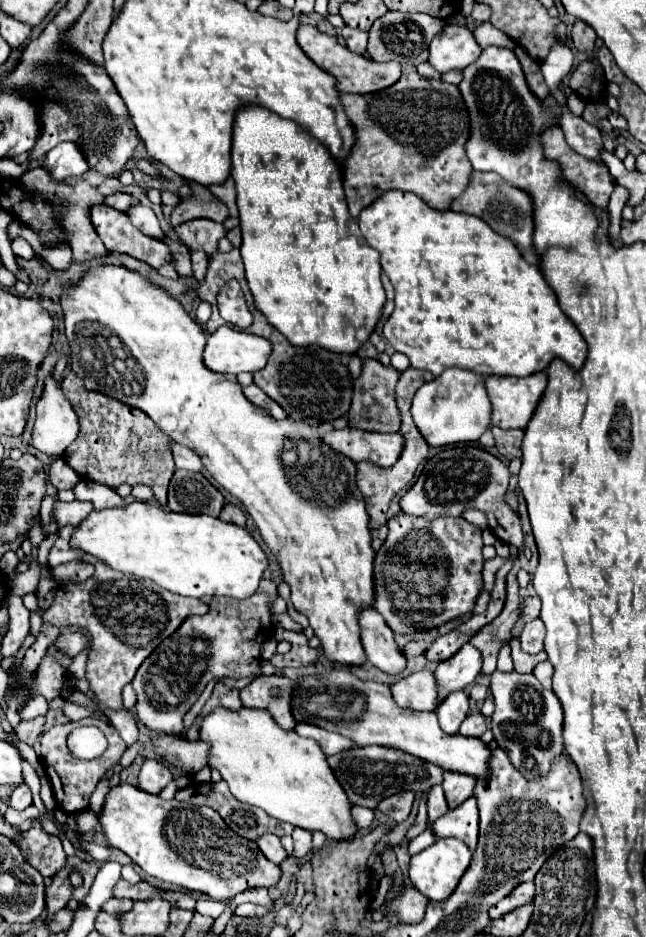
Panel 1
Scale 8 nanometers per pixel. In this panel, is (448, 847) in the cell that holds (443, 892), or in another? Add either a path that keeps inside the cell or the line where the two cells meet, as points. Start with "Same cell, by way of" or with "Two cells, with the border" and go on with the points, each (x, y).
Same cell, by way of (442, 870)

